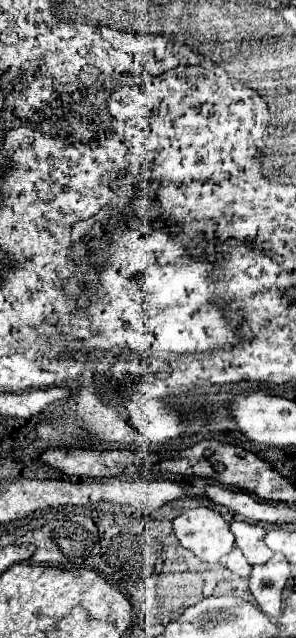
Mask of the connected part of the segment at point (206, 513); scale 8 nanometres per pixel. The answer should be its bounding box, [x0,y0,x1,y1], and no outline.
[172,506,234,562]

